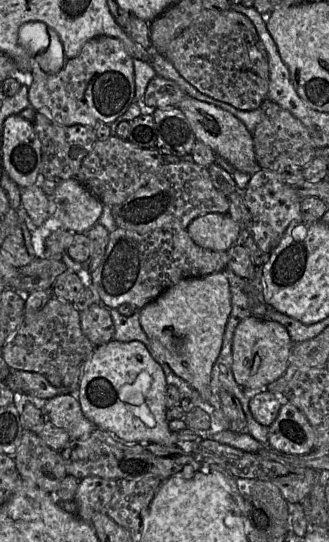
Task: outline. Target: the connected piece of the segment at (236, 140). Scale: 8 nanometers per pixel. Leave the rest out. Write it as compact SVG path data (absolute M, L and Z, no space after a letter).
M186 96L177 106L187 117L198 141L209 146L216 155L230 162L235 169L254 175L261 167L257 163L251 132L230 112L215 105Z

